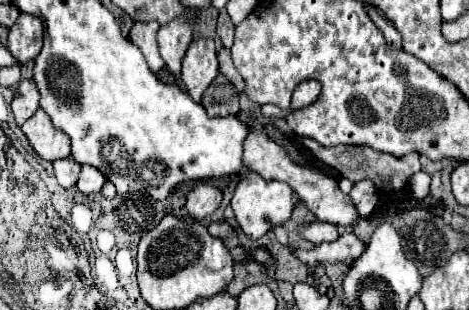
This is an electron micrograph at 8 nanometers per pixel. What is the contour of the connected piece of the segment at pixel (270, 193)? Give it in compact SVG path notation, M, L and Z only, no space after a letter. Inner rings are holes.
M247 172L239 180L233 200L231 200L231 208L235 212L235 218L241 226L241 230L251 240L265 236L271 228L275 228L279 224L285 224L293 212L293 206L295 206L295 196L293 196L293 190L285 182L263 180L259 174L251 174L251 172Z

